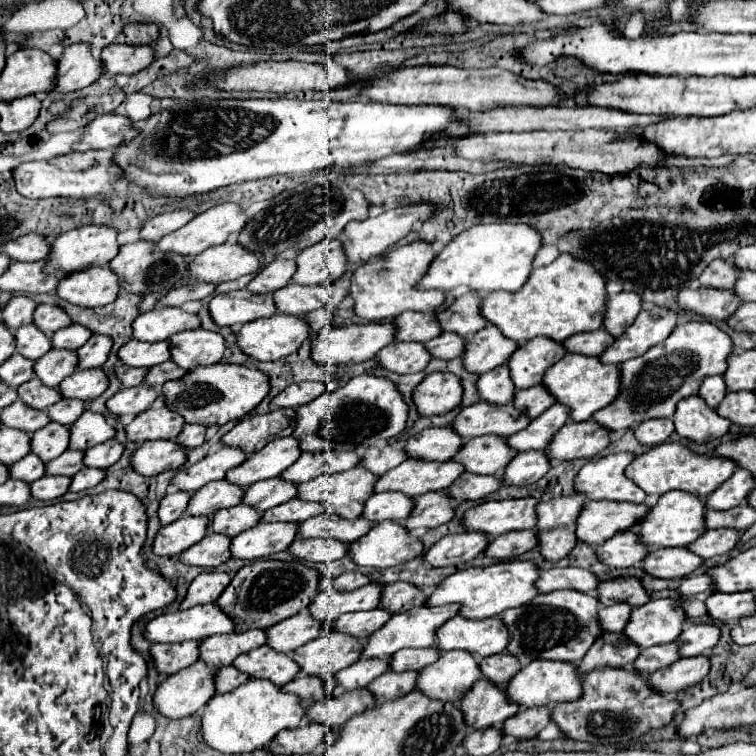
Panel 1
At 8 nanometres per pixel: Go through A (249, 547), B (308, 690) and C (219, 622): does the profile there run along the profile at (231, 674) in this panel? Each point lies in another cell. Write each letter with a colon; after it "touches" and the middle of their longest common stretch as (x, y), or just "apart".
A: apart
B: apart
C: apart

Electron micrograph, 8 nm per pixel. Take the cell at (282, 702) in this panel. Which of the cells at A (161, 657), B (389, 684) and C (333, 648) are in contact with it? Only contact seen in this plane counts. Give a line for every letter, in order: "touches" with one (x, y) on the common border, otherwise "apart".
A: apart
B: apart
C: apart

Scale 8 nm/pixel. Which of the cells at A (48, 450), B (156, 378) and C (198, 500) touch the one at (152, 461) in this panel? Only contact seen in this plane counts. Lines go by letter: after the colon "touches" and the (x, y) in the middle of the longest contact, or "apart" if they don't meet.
A: apart
B: apart
C: apart

